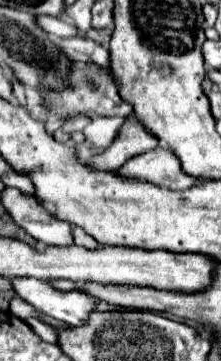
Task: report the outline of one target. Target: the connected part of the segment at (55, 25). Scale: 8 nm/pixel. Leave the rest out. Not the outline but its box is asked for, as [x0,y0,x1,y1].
[35,17,79,37]

